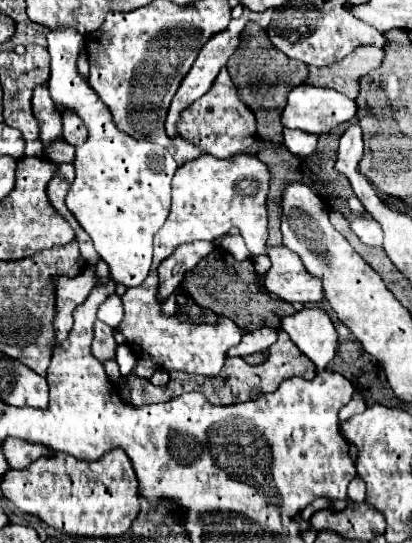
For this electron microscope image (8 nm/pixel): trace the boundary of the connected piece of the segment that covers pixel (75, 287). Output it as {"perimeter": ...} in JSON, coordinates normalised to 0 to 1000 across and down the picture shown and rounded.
{"perimeter":[[[216,488],[187,510],[133,510],[133,540],[138,540],[138,580],[129,591],[133,628],[148,632],[158,617],[167,617],[167,602],[177,602],[177,569],[197,562],[221,532],[231,529],[240,506],[231,503],[231,488]]]}

